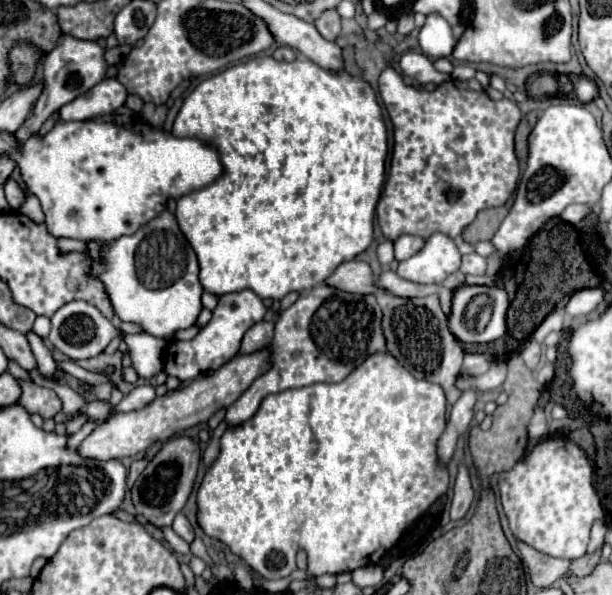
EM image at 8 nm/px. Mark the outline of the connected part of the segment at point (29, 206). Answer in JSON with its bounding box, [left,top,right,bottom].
[22,194,44,224]

